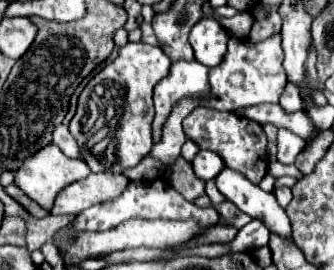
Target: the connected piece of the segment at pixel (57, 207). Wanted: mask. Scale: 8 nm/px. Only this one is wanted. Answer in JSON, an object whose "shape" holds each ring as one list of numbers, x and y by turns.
{"shape":[[92,172,88,178,78,180,66,186,54,202,52,214,80,214,82,210,114,200,128,186,128,178,124,174,108,174,108,172]]}

